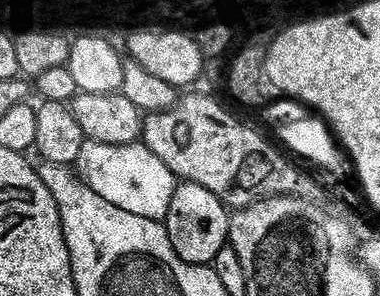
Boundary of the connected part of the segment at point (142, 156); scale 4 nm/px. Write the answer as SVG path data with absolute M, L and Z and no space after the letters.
M86 140L76 161L77 175L85 178L104 202L112 202L112 206L120 206L120 210L128 210L128 214L140 214L140 218L165 221L172 194L180 181L160 158L156 158L151 148L147 148L145 143L137 143L104 145Z

